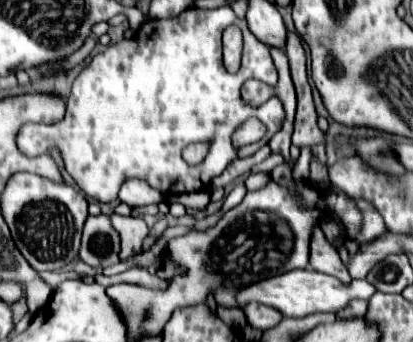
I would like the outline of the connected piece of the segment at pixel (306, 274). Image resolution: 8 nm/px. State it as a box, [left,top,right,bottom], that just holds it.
[235,270,375,318]

